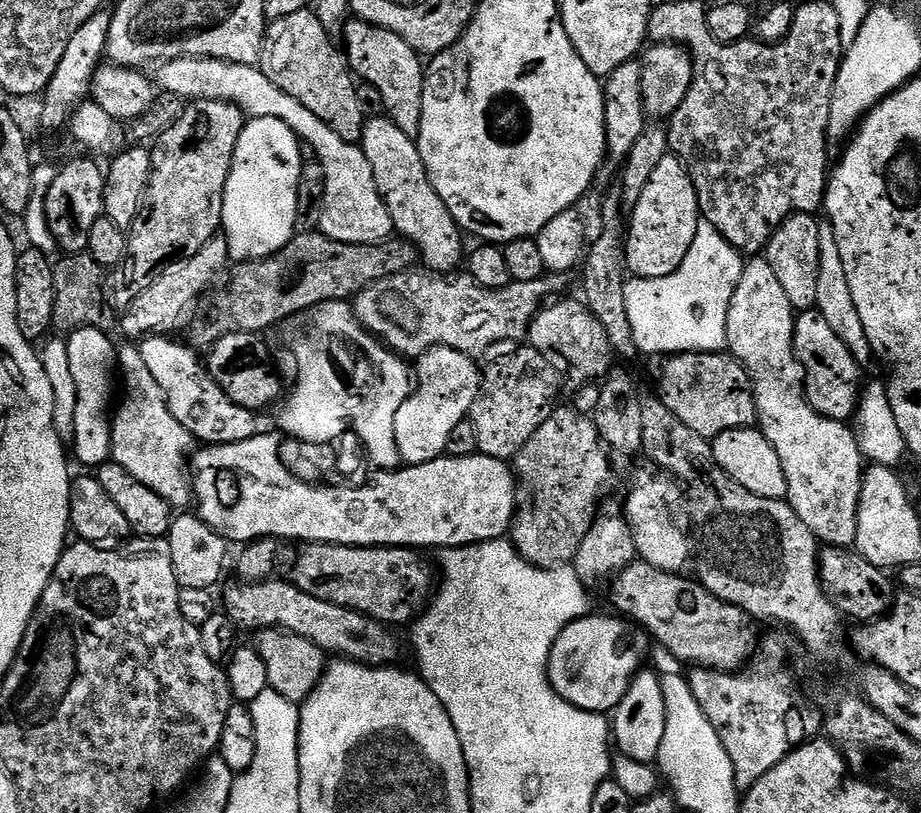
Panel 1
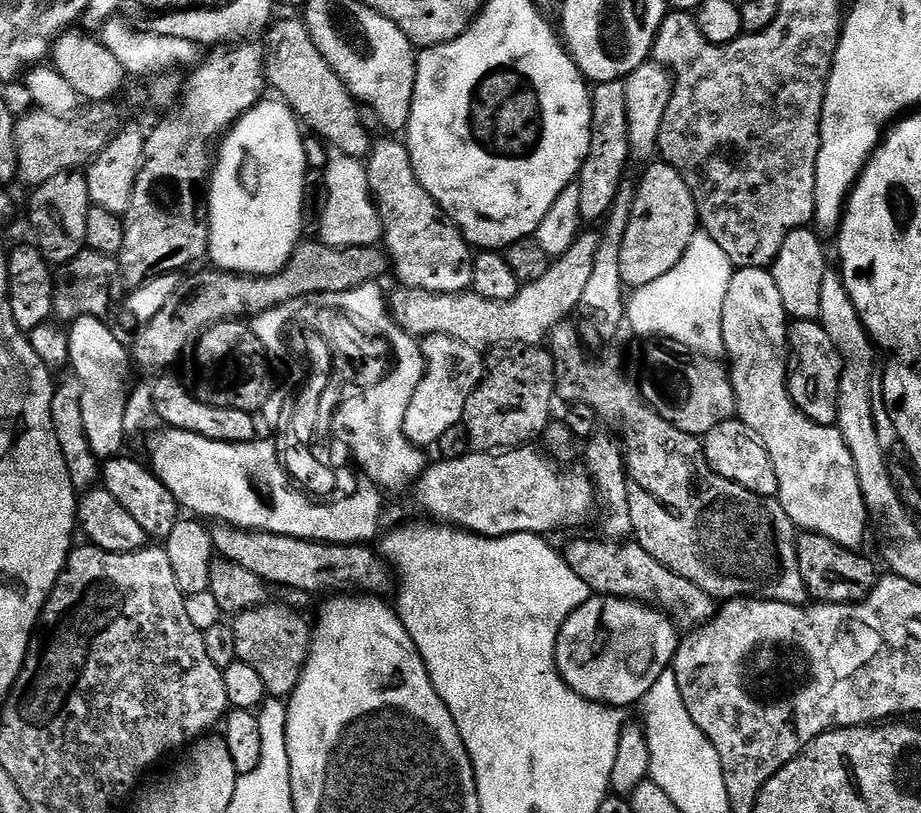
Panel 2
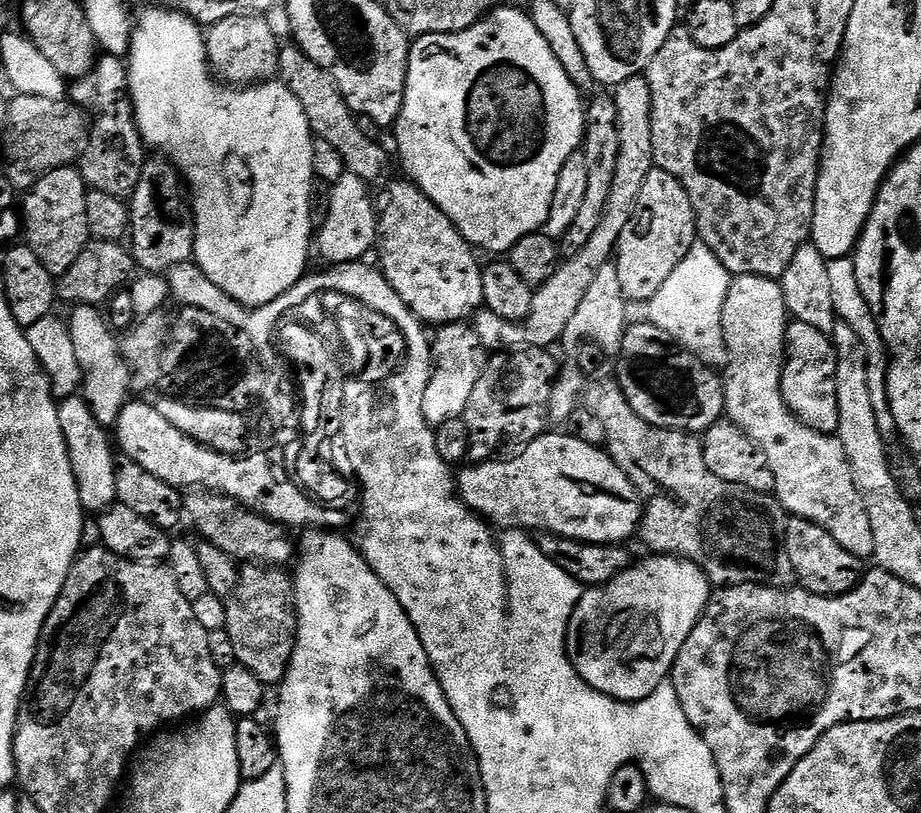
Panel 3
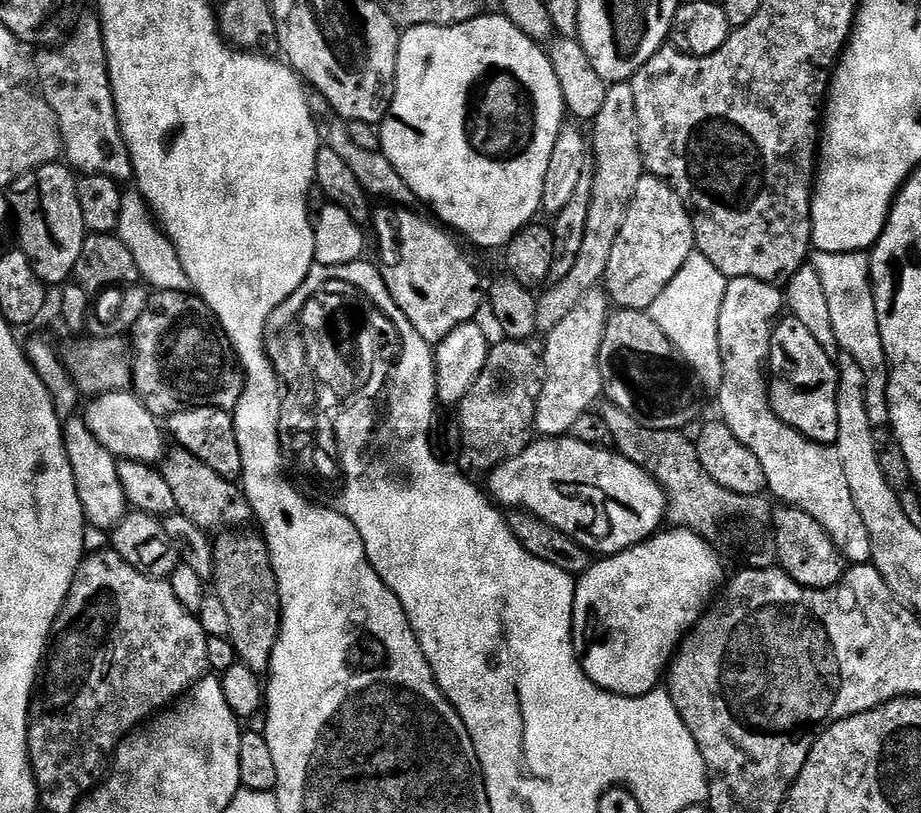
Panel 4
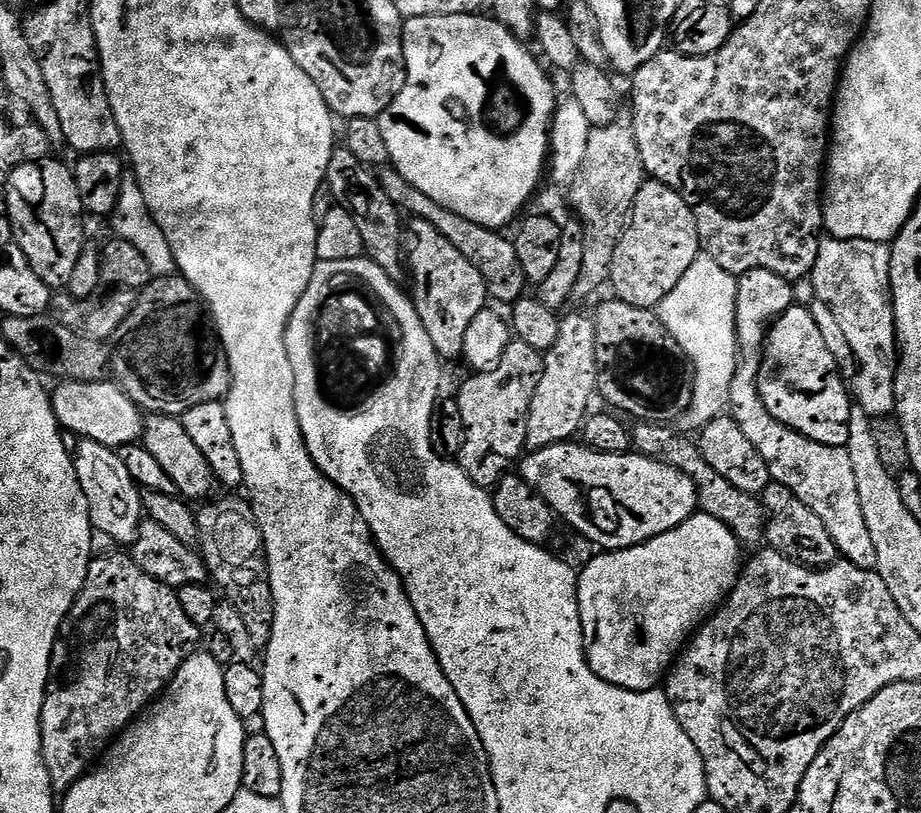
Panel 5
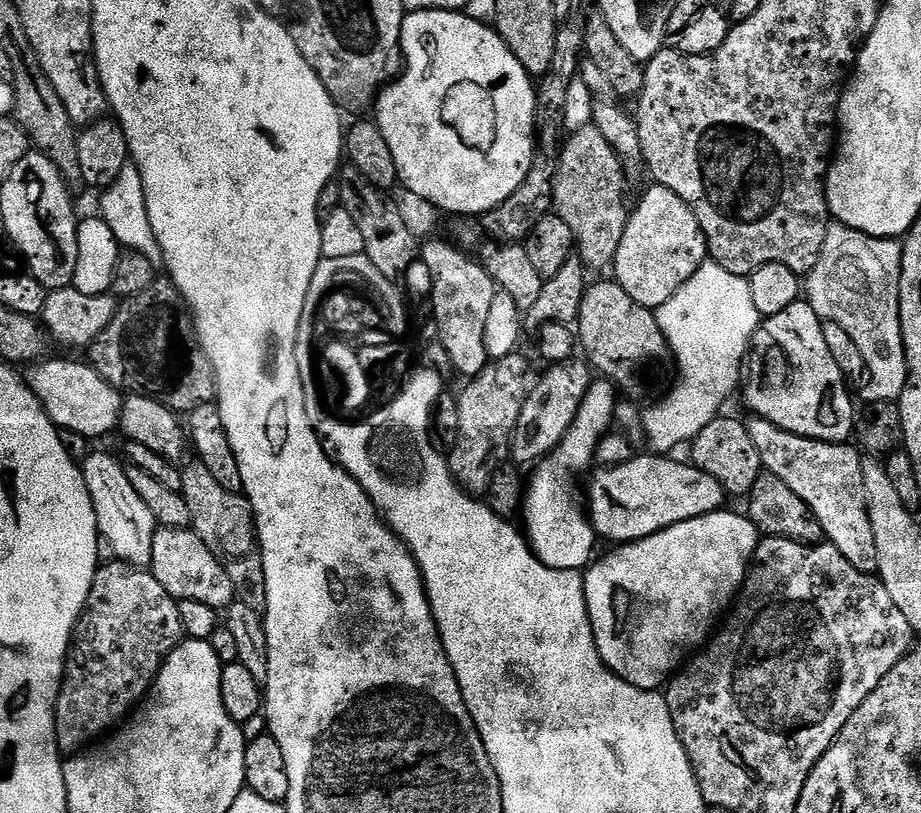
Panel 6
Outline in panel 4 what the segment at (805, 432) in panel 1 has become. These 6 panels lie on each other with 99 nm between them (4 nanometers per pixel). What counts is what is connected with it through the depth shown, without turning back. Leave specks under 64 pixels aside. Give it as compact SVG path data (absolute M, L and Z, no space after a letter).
M731 278L726 286L726 294L722 298L722 314L718 314L718 340L720 353L724 359L724 381L718 389L720 395L720 412L723 423L728 425L734 438L742 442L756 455L758 462L762 462L762 470L766 470L768 479L767 491L777 501L785 505L802 510L818 522L830 534L845 561L852 564L867 564L872 558L872 539L870 530L866 530L866 522L858 512L854 494L850 490L850 482L846 482L846 470L835 446L820 444L794 430L776 411L772 409L770 395L770 357L772 355L772 333L778 317L780 307L785 307L786 296L775 284L767 284L758 278Z

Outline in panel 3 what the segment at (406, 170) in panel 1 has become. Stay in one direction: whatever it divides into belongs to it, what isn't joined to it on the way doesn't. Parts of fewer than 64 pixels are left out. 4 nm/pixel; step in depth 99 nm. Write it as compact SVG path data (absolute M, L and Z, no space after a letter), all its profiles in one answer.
M407 178L396 180L384 192L384 205L378 208L378 253L380 261L378 267L384 277L394 286L398 298L406 302L406 306L425 325L443 326L458 324L475 317L476 313L484 308L482 294L482 264L476 261L477 253L471 244L462 238L462 234L426 198L426 194L416 184Z

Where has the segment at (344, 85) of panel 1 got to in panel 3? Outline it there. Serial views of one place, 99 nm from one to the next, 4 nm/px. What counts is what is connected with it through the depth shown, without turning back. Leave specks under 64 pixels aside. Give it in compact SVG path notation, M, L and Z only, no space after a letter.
M284 46L280 50L279 79L302 102L302 110L306 114L308 124L312 127L312 134L315 139L325 139L338 150L341 155L345 169L351 175L362 178L366 182L380 180L384 176L384 167L388 164L388 156L384 153L381 141L371 140L362 134L361 127L356 121L356 113L350 110L350 106L342 98L334 78L322 70L311 60L302 49L295 46Z

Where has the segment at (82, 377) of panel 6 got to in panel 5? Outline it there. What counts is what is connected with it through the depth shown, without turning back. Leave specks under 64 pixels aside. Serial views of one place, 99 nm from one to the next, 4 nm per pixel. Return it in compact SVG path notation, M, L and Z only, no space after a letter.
M69 380L57 385L56 392L54 388L51 393L51 398L52 409L61 429L69 433L77 432L77 437L93 440L113 450L118 450L124 444L135 444L141 439L144 430L141 409L121 390L119 384L83 384L77 380Z

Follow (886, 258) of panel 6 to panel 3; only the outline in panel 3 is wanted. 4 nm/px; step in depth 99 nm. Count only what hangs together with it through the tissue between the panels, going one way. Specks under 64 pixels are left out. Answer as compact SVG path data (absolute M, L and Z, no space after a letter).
M845 258L842 260L829 260L828 266L831 281L831 297L837 317L839 317L844 324L850 326L854 330L854 334L858 334L858 338L862 338L862 346L868 355L870 386L872 387L872 397L874 398L876 417L878 418L878 430L886 438L895 437L897 430L896 423L894 422L894 414L888 408L888 377L886 373L890 364L886 359L884 339L878 330L876 315L870 310L866 298L862 298L862 289L858 286L855 259Z

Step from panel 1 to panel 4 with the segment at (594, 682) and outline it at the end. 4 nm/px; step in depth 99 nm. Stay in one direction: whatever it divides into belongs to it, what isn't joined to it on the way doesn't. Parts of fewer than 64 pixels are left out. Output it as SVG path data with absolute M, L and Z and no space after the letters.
M673 527L672 532L661 530L648 540L643 540L640 544L635 544L632 548L627 548L621 552L614 552L597 559L591 567L579 576L574 584L574 595L572 597L572 640L576 644L576 654L580 658L582 670L600 688L605 688L608 692L613 692L619 696L644 696L647 692L654 691L661 687L666 673L672 663L676 649L684 642L685 636L695 628L706 609L713 603L714 597L721 591L725 583L724 564L721 553L713 548L708 541L689 528Z

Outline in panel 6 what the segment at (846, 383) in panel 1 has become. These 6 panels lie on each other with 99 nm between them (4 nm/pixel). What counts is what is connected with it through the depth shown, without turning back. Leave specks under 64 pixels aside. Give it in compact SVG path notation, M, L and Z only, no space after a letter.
M804 298L795 300L790 306L786 306L786 310L782 310L778 314L767 317L767 319L761 323L758 331L752 336L752 342L744 362L742 375L738 385L738 392L739 395L744 395L744 404L750 411L752 411L751 415L753 417L761 420L768 420L774 426L778 426L790 434L801 436L807 440L821 440L823 444L842 444L853 439L858 408L857 405L852 405L852 400L848 397L847 390L844 389L844 380L846 381L845 375L836 367L836 358L833 357L830 350L827 349L823 328L824 325L820 316L811 308L811 306L809 306L807 299Z

